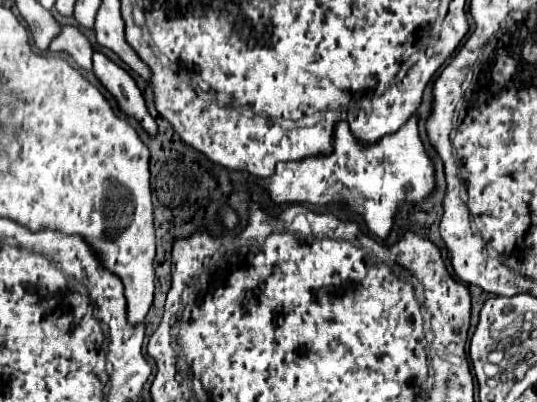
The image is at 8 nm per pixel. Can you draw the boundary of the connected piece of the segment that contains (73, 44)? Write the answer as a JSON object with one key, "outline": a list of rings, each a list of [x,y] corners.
{"outline":[[[61,25],[61,31],[51,41],[49,51],[53,51],[53,53],[65,51],[67,55],[71,55],[77,61],[77,65],[81,65],[83,69],[91,71],[93,47],[91,47],[89,39],[81,33],[81,29],[75,27],[75,25]]]}

